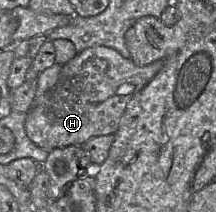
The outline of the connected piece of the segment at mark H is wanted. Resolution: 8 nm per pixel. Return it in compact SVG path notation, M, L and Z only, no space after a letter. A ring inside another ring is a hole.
M95 46L77 53L61 66L55 86L27 112L25 131L40 148L50 151L69 145L82 146L89 139L114 135L127 103L162 69L163 60L140 67L113 48Z

